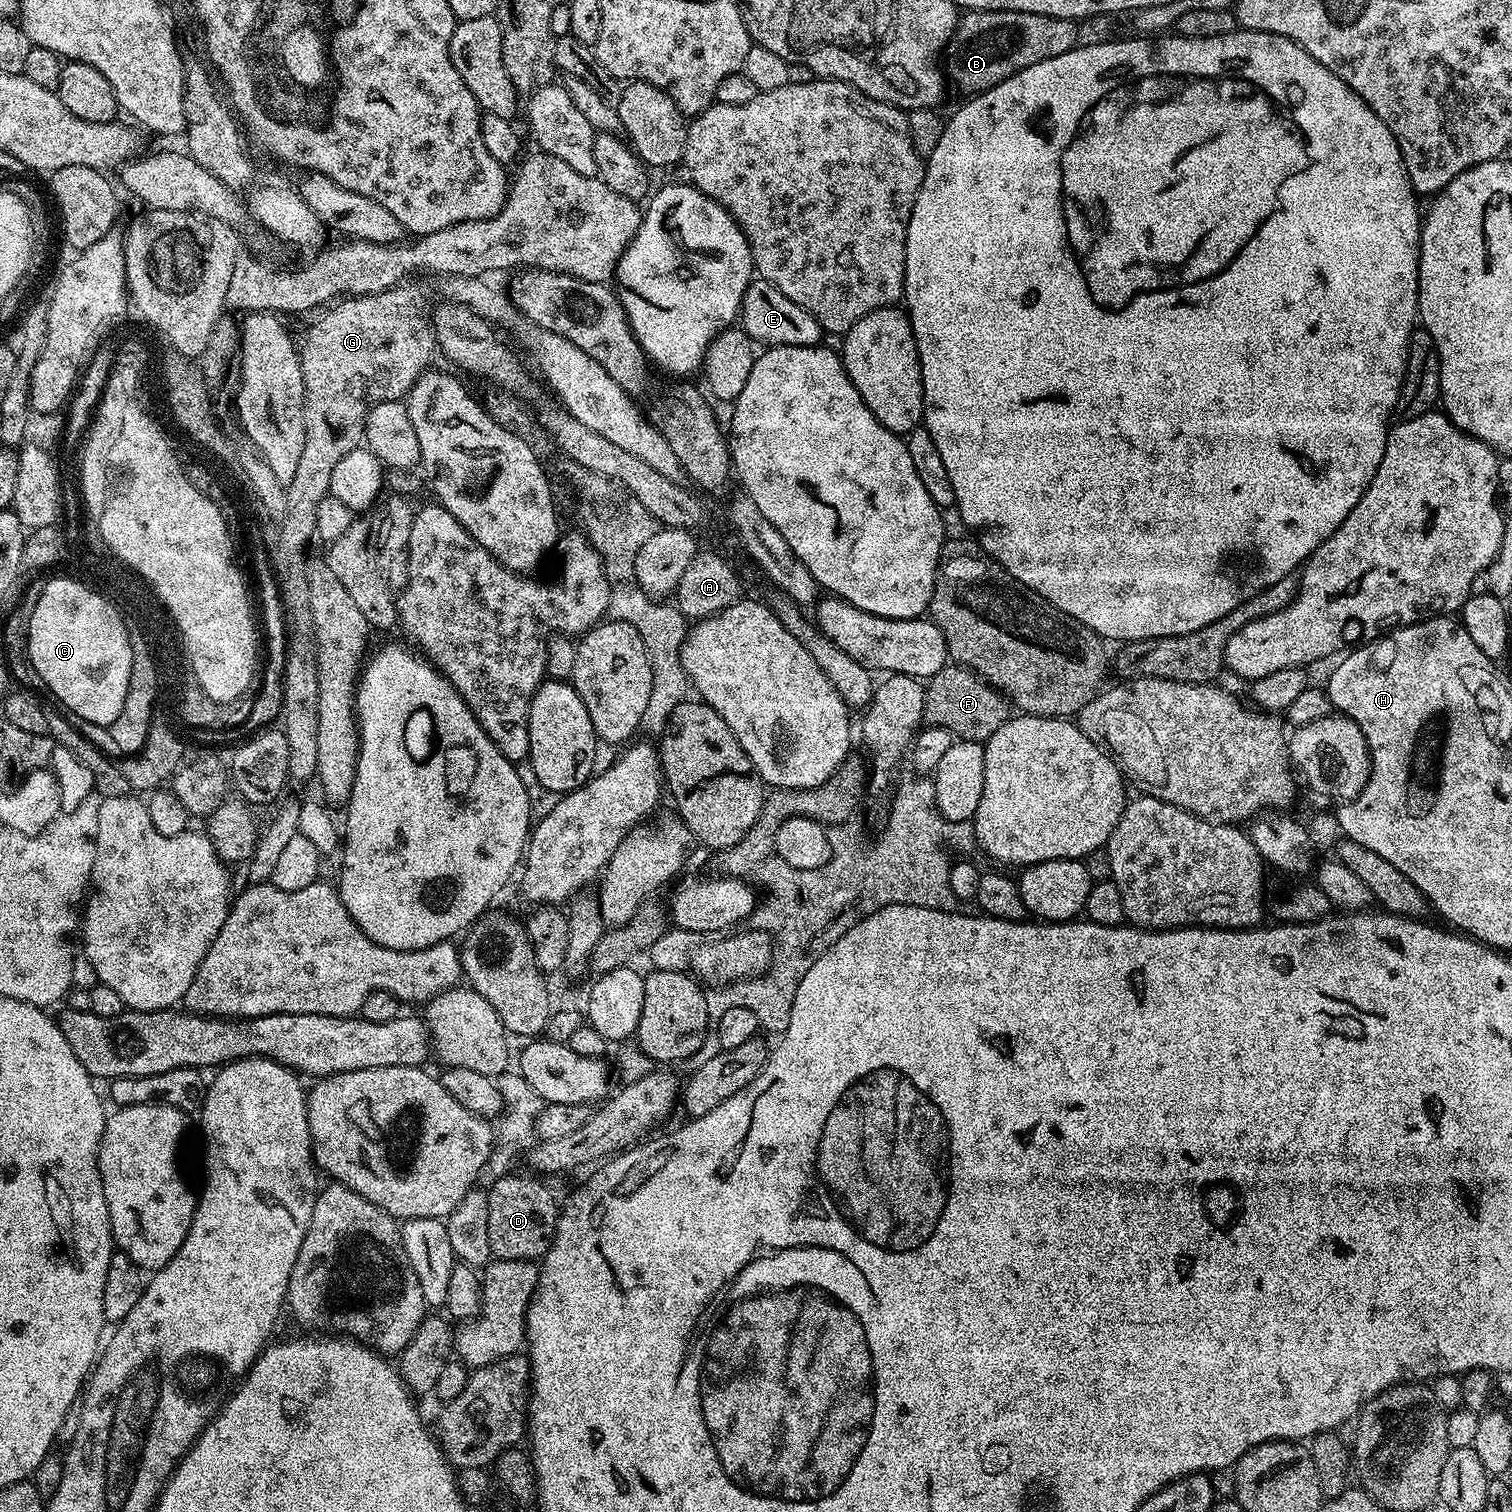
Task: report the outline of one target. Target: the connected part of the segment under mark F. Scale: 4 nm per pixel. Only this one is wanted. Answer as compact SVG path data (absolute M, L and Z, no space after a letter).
M957 664L945 665L925 687L925 723L929 727L948 729L957 739L985 743L1010 718L1011 712L1011 705L1003 693L976 672Z

